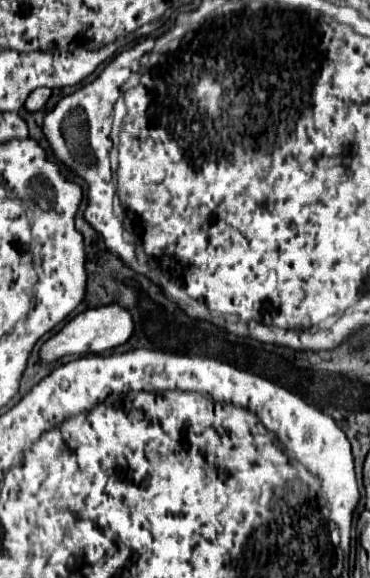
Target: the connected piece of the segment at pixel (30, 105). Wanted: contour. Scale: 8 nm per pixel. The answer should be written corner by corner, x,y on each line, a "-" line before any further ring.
47,87
35,89
35,91
27,97
27,101
25,101
25,109
27,109
27,111
41,111
41,109
45,107
49,95
51,95
51,91
49,91

